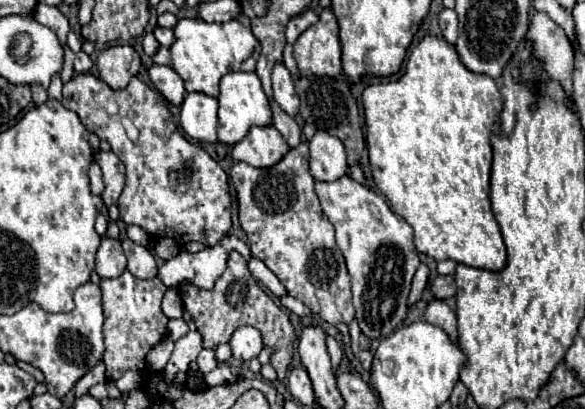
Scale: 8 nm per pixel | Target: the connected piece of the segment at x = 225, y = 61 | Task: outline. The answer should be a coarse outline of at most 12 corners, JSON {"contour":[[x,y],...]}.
{"contour":[[180,19],[172,67],[186,91],[218,81],[258,49],[236,19]]}

